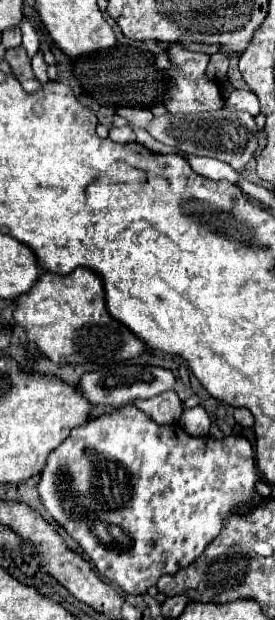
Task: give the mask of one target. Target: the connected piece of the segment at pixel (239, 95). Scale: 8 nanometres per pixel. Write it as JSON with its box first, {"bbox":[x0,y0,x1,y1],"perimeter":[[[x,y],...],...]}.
{"bbox":[225,89,259,117],"perimeter":[[[235,89],[227,101],[225,101],[225,109],[233,109],[233,111],[249,111],[253,117],[257,117],[259,111],[259,101],[257,97],[249,91],[249,89]]]}

